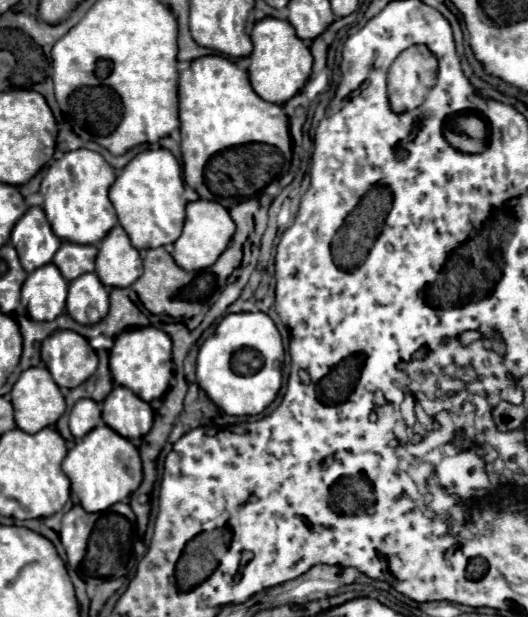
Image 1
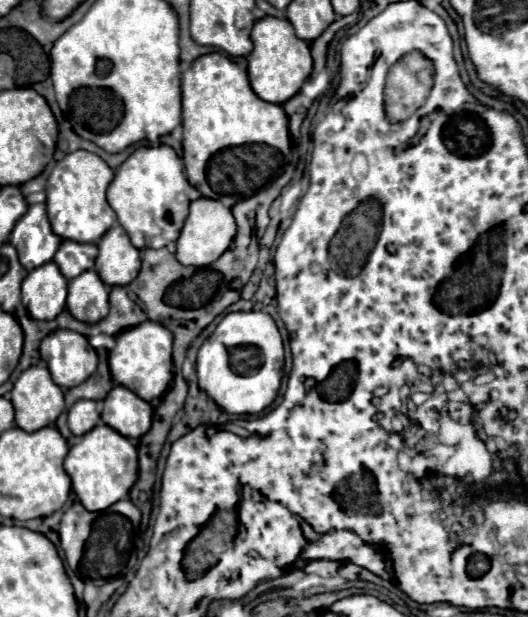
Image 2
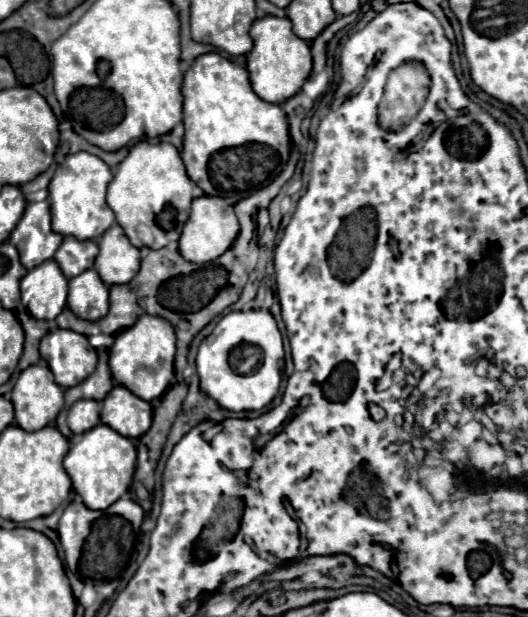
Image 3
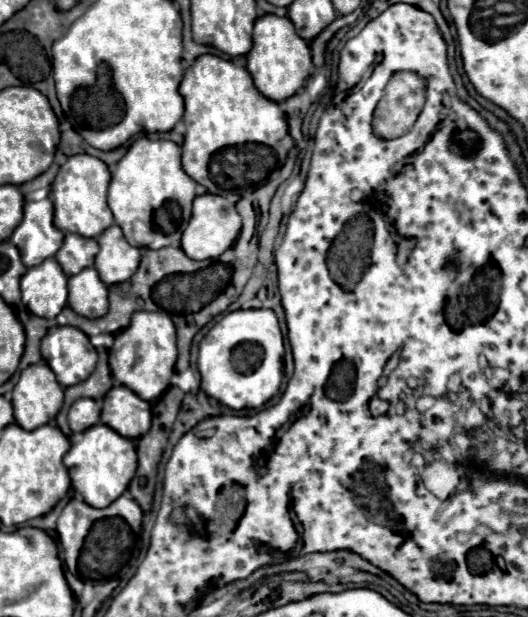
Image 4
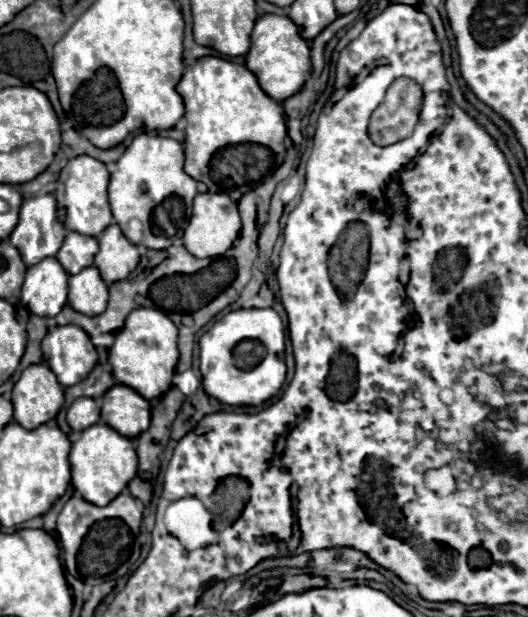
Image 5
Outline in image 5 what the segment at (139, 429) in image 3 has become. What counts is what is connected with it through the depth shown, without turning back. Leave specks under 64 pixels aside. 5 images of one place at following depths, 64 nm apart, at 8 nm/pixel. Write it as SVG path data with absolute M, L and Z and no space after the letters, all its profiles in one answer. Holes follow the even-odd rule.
M116 384L104 394L102 422L122 436L136 438L150 426L150 404L132 388Z

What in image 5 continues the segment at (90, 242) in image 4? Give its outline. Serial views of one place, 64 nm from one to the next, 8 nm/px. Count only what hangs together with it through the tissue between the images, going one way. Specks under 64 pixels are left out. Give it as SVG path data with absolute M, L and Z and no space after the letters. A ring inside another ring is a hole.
M68 232L56 258L60 260L62 268L68 274L78 274L82 268L88 268L94 264L96 252L98 252L96 238L82 236L78 232Z

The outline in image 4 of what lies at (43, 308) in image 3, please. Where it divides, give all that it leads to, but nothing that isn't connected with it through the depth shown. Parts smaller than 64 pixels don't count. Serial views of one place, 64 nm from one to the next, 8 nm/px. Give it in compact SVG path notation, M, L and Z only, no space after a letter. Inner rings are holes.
M54 258L30 268L20 282L21 301L34 316L56 318L66 306L68 276Z

